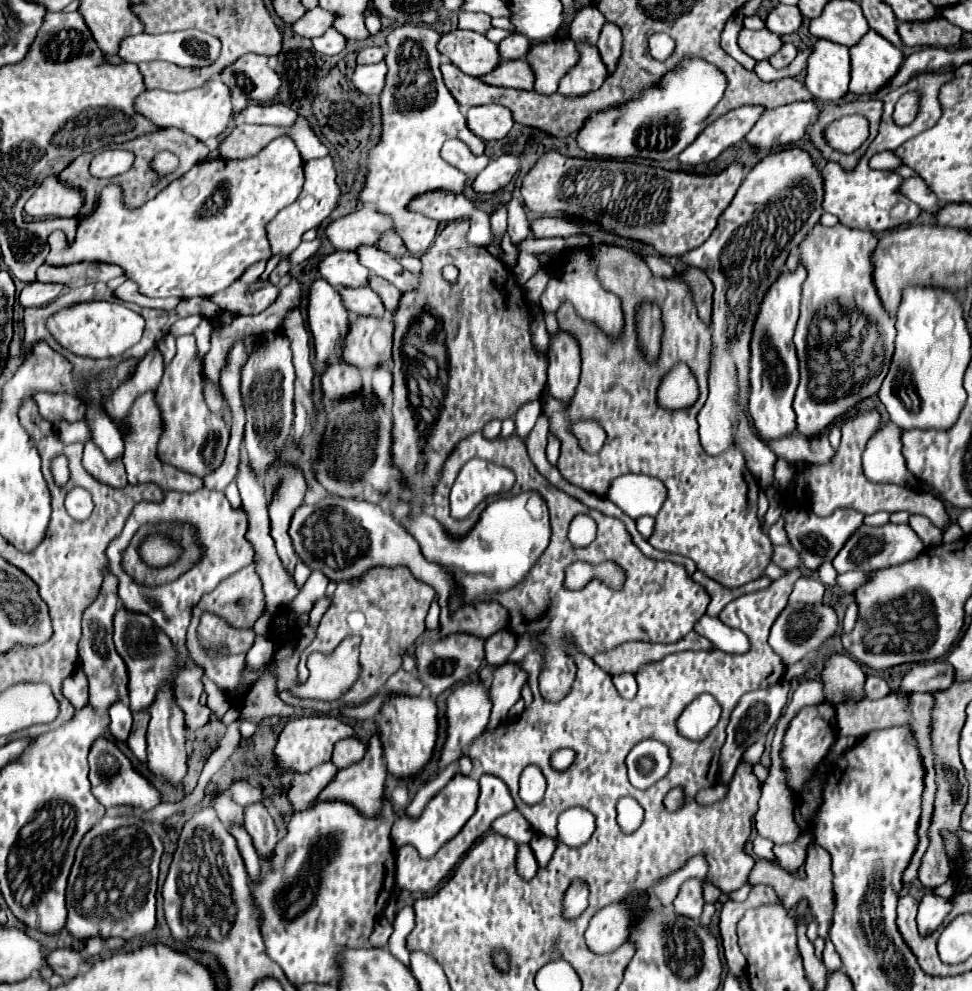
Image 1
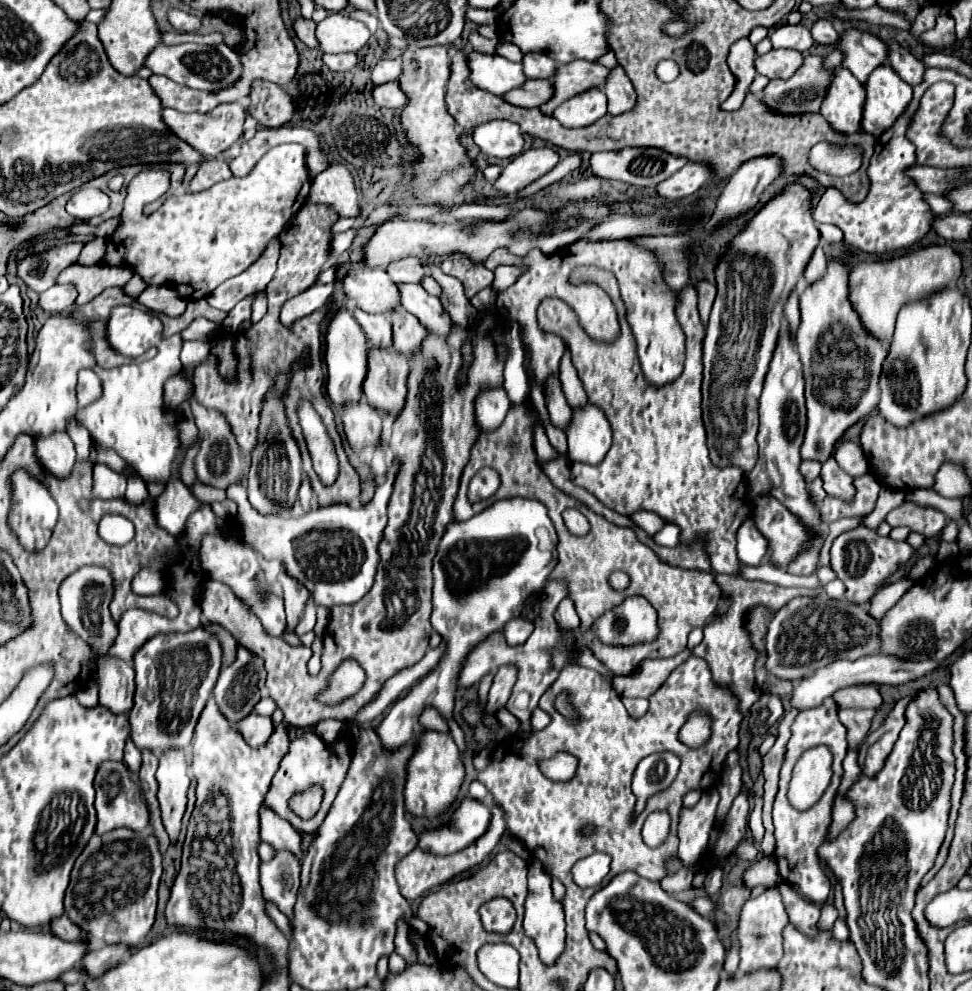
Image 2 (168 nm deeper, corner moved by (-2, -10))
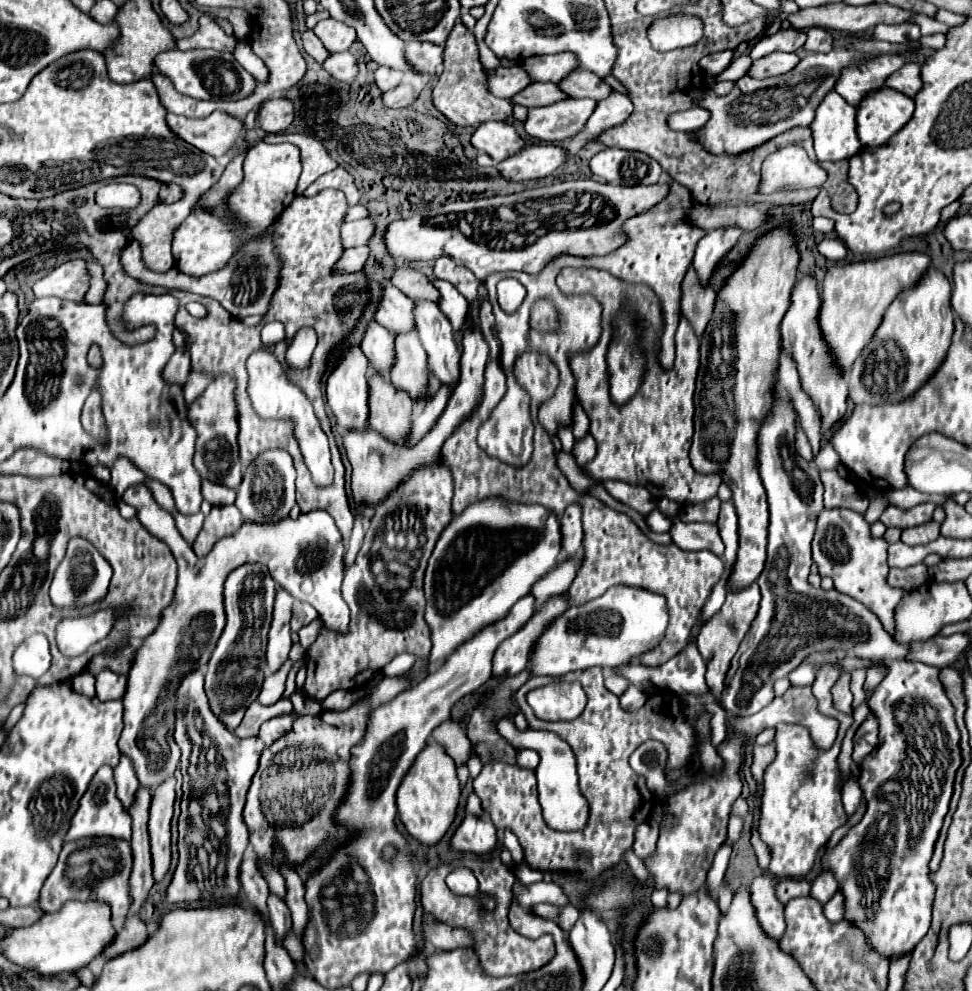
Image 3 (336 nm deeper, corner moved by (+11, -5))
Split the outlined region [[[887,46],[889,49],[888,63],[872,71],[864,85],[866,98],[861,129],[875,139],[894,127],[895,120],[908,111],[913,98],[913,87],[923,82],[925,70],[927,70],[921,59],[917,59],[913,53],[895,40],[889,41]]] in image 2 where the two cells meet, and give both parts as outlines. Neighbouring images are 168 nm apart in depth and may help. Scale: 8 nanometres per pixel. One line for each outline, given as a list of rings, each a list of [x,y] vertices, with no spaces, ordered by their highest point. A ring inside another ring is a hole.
[[[895,40],[889,41],[887,46],[889,49],[888,65],[906,84],[911,87],[919,86],[927,70],[925,64]]]
[[[888,63],[872,71],[864,87],[866,98],[861,129],[877,139],[908,111],[913,87],[901,80]]]

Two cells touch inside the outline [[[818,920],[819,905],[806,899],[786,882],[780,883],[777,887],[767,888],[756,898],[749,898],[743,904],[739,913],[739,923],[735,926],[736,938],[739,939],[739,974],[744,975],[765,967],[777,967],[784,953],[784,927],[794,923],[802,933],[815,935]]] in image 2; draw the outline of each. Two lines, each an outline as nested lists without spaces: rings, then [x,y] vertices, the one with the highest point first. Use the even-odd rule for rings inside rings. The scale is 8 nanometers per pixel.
[[[786,882],[780,883],[777,887],[789,916],[789,923],[794,923],[806,935],[815,935],[819,920],[819,905],[806,899],[795,887]]]
[[[778,887],[767,888],[756,898],[749,898],[741,913],[739,923],[735,926],[736,938],[739,939],[739,974],[761,968],[777,967],[783,958],[783,929],[789,924],[789,916],[784,908]]]

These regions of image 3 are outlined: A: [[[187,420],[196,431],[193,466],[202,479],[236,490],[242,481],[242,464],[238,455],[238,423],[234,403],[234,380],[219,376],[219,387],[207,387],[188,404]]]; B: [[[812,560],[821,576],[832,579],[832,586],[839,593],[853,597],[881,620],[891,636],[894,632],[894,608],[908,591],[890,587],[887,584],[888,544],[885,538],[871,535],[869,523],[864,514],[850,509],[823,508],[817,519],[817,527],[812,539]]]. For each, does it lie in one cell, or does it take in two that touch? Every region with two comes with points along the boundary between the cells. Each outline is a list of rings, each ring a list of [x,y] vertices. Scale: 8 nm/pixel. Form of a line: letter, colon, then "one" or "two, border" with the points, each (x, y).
A: one
B: one

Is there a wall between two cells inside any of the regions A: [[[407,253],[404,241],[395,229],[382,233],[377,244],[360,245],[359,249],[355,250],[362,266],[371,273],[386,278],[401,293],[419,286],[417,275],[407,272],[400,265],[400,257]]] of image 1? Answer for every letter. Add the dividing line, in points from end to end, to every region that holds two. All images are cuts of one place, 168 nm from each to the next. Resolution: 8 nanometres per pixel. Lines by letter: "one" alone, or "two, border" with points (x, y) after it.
A: two, border (375, 244), (387, 251), (398, 259)

